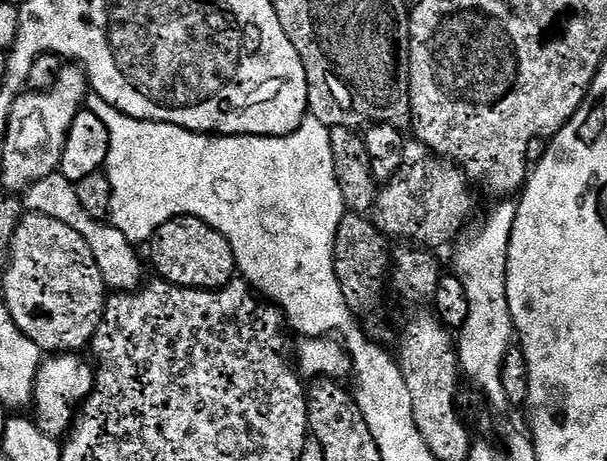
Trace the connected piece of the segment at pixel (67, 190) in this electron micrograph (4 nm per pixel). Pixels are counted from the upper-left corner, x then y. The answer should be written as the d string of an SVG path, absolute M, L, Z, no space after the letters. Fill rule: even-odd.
M60 172L38 180L23 191L22 206L25 211L62 220L62 224L74 228L74 232L78 232L78 236L82 236L82 240L90 244L90 252L94 252L98 272L102 272L102 280L109 291L135 292L140 289L145 278L144 266L136 255L137 247L129 242L126 236L122 236L122 232L118 232L116 226L107 221L94 220L90 212L82 208L82 200L78 200L78 192L73 182L64 178Z

